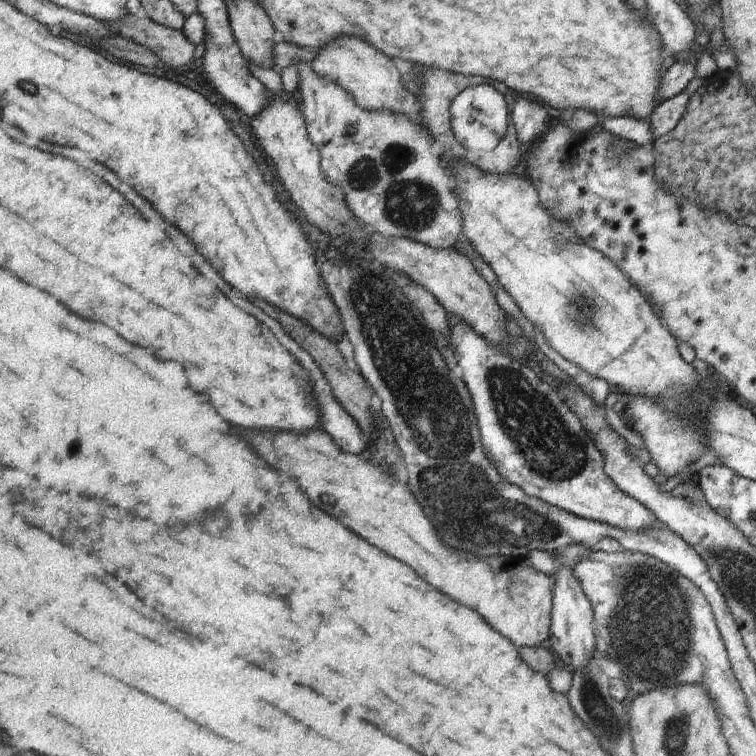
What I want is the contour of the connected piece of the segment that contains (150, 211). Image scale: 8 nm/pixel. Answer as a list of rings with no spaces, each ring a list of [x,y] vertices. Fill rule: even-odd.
[[[13,126],[13,128],[9,128],[9,134],[15,138],[15,140],[21,140],[21,142],[25,142],[25,144],[33,144],[33,146],[37,146],[37,148],[41,148],[41,150],[47,150],[47,152],[55,152],[55,154],[63,154],[63,156],[69,156],[71,160],[77,160],[79,164],[83,164],[85,168],[89,168],[91,172],[97,172],[103,180],[109,180],[109,184],[113,184],[119,192],[125,192],[125,196],[129,196],[129,200],[133,200],[133,204],[137,204],[137,208],[141,210],[141,214],[143,216],[147,216],[147,218],[151,218],[151,220],[155,220],[155,222],[161,222],[161,224],[165,224],[165,232],[169,232],[171,236],[173,236],[173,240],[177,240],[177,244],[181,244],[181,248],[185,248],[185,252],[189,252],[189,256],[193,256],[193,262],[197,264],[197,268],[201,268],[201,272],[205,272],[205,276],[209,276],[209,278],[213,278],[215,280],[215,284],[223,290],[223,292],[227,292],[227,296],[229,296],[229,300],[233,300],[235,304],[241,304],[241,308],[245,308],[249,314],[253,314],[253,316],[257,316],[257,320],[261,320],[263,324],[269,324],[269,328],[273,328],[273,332],[277,332],[277,338],[281,340],[281,342],[285,342],[285,346],[293,352],[293,356],[297,356],[297,360],[301,360],[301,364],[305,364],[307,366],[307,370],[311,372],[311,378],[313,378],[313,382],[315,382],[315,388],[317,388],[317,396],[321,396],[321,410],[325,412],[325,426],[323,426],[323,432],[329,432],[331,436],[333,436],[333,440],[337,440],[337,444],[343,448],[343,450],[347,450],[349,454],[357,454],[357,456],[361,456],[361,454],[365,454],[367,452],[367,448],[369,448],[369,438],[365,436],[365,432],[363,432],[363,428],[361,428],[361,424],[355,420],[355,416],[345,408],[345,404],[341,404],[341,400],[335,396],[335,390],[333,390],[333,384],[329,382],[329,376],[325,374],[325,370],[323,370],[323,366],[321,364],[317,364],[315,360],[313,360],[313,356],[297,342],[297,340],[293,340],[291,336],[289,336],[289,332],[275,320],[275,318],[271,318],[271,316],[267,316],[261,308],[257,308],[253,302],[249,302],[245,296],[241,296],[241,292],[235,292],[235,288],[229,284],[229,282],[225,282],[223,280],[223,276],[213,268],[213,264],[209,262],[209,260],[205,260],[199,252],[197,252],[197,248],[195,248],[195,244],[193,244],[193,240],[189,240],[179,228],[175,228],[175,226],[171,226],[171,224],[167,224],[165,222],[165,218],[163,218],[163,214],[159,214],[157,210],[155,210],[155,206],[149,202],[149,200],[145,200],[143,196],[139,196],[137,194],[137,190],[135,188],[131,188],[129,184],[125,184],[113,170],[109,170],[107,166],[103,166],[103,164],[99,164],[99,162],[95,162],[91,156],[89,156],[89,152],[81,152],[81,150],[77,150],[77,148],[63,148],[63,146],[55,146],[55,144],[49,144],[49,142],[45,142],[45,140],[37,140],[37,138],[33,138],[33,136],[29,136],[27,132],[23,132],[21,128],[17,128],[17,126]]]

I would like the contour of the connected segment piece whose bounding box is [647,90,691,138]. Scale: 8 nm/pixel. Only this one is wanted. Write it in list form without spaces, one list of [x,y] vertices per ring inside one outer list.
[[[683,90],[681,94],[673,96],[673,98],[665,100],[665,102],[661,102],[653,110],[653,116],[647,122],[651,124],[651,132],[657,138],[665,136],[667,132],[671,132],[679,124],[679,120],[685,114],[685,108],[689,106],[689,98],[691,98],[691,94],[687,94],[687,90]]]

